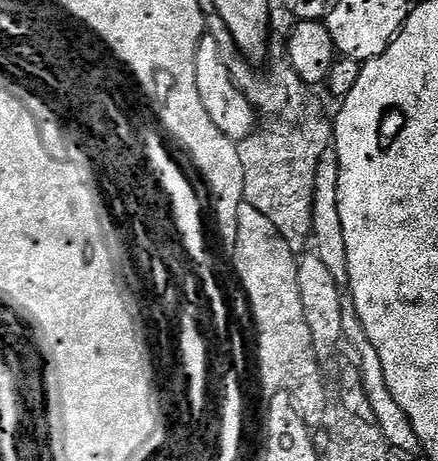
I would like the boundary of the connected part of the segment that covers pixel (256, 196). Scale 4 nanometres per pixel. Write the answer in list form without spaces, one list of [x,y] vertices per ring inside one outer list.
[[[275,30],[271,33],[268,48],[276,48],[278,62],[271,71],[263,71],[264,80],[262,84],[256,82],[248,72],[232,73],[231,78],[238,86],[246,99],[258,111],[266,116],[274,118],[275,122],[283,127],[284,136],[279,136],[276,132],[255,132],[247,138],[238,142],[237,152],[240,157],[240,164],[244,167],[244,200],[258,212],[264,214],[275,224],[277,230],[284,236],[284,240],[289,244],[289,250],[300,256],[307,251],[313,237],[313,207],[314,207],[314,186],[316,172],[319,168],[320,160],[327,151],[333,147],[334,143],[334,123],[333,119],[326,114],[323,104],[314,95],[311,87],[303,80],[295,68],[292,67],[290,54],[290,36],[292,30],[280,32]]]

